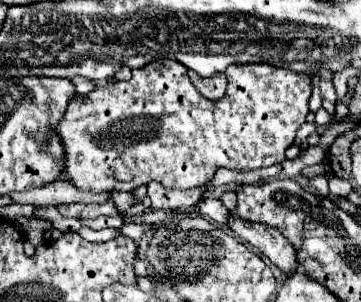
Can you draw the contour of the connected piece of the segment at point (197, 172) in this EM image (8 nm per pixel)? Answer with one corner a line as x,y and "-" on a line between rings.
158,59
154,63
148,63
142,69
134,69
130,81
116,81
116,83
110,83
106,87
96,87
86,97
78,95
78,97
74,97
70,101
68,111
64,113
64,117
58,123
58,137
62,139
62,145
64,145
64,151
66,151
66,163
64,163
66,179
74,187
78,187
80,191
86,191
86,193
134,191
142,183
148,185
150,181
160,181
168,189
192,189
192,187
200,187
200,185
208,183
214,177
218,167
248,171
248,169
260,169
260,167
270,167
270,165
282,163
284,161
284,151
294,143
296,131
306,121
310,93
312,93
312,79
306,73
294,73
294,71
278,69
278,67
272,67
272,65
266,65
266,63
250,63
250,65
228,67
228,89
226,89
226,95
222,99
218,99
218,101
208,101
206,97
202,97
196,91
196,87
192,85
192,81
188,77
188,69
182,63
172,61
172,59

